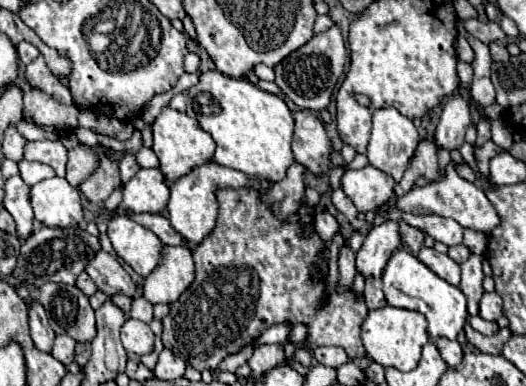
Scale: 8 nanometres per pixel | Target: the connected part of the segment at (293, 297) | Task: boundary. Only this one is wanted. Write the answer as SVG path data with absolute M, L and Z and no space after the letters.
M224 188L218 190L220 214L212 234L208 234L200 244L194 246L194 262L196 262L196 278L190 288L170 304L170 314L162 320L164 348L172 350L180 356L188 366L202 370L216 370L218 364L228 356L238 352L244 344L258 338L266 328L276 322L292 322L306 324L308 338L312 348L318 346L342 346L350 358L366 354L360 340L360 326L368 316L364 300L354 300L352 292L332 294L324 306L320 306L320 298L324 294L324 282L312 280L312 264L318 262L318 254L324 250L322 240L316 232L310 238L300 234L302 224L298 214L288 218L288 222L280 222L270 214L270 206L266 206L254 188Z

